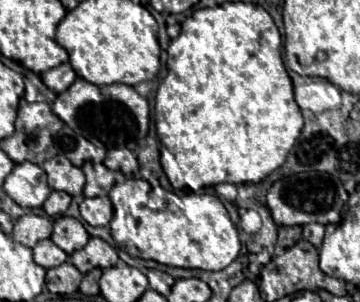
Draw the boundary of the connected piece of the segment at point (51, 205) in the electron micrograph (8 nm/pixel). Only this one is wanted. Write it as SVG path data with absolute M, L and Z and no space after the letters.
M52 191L50 197L44 203L44 211L54 217L54 215L62 215L70 205L70 195L68 193L60 193L60 191Z

